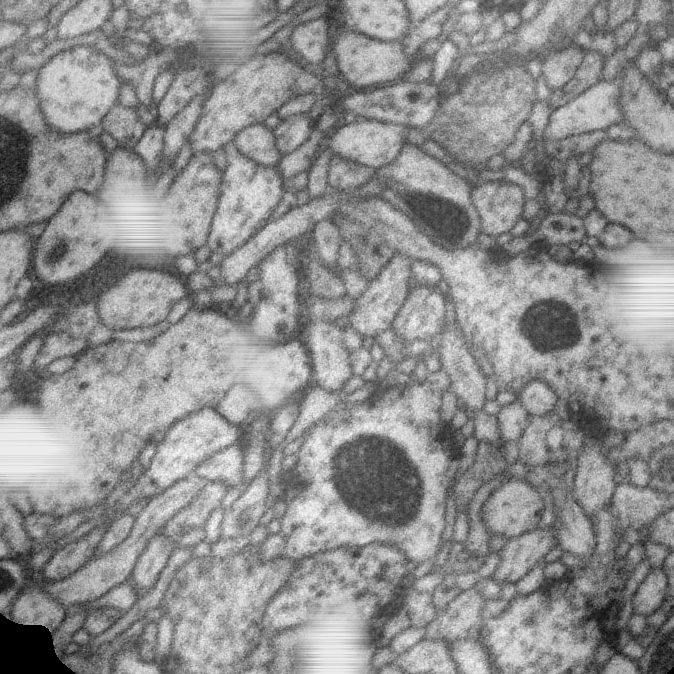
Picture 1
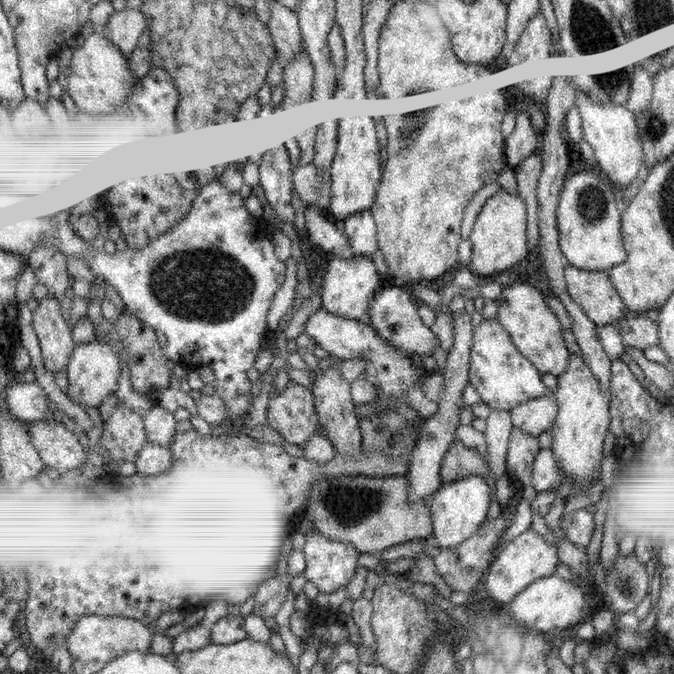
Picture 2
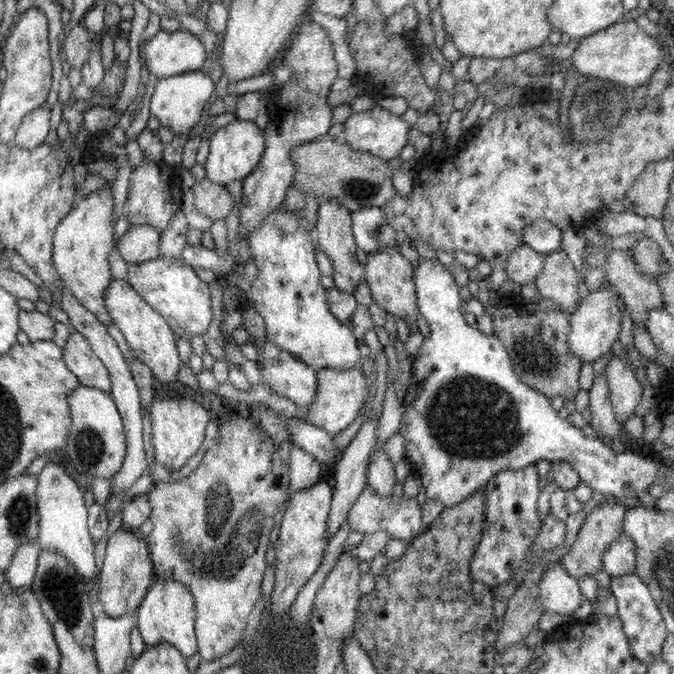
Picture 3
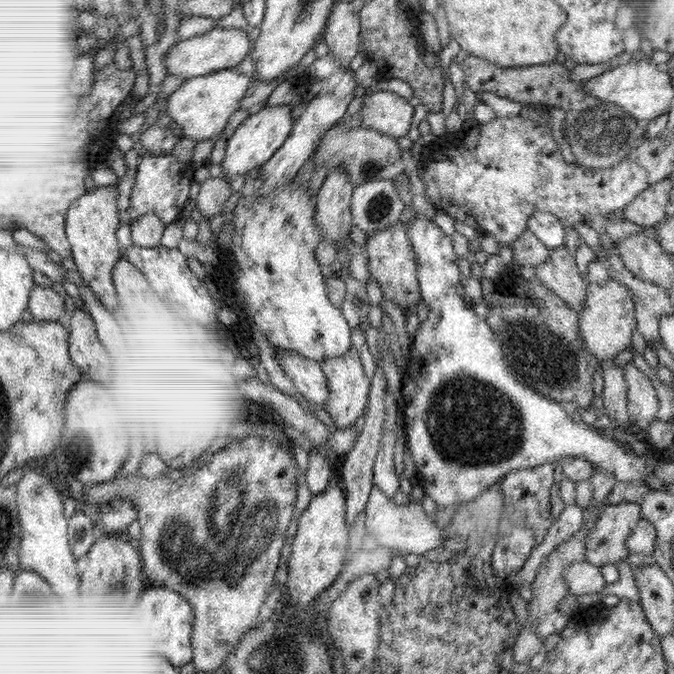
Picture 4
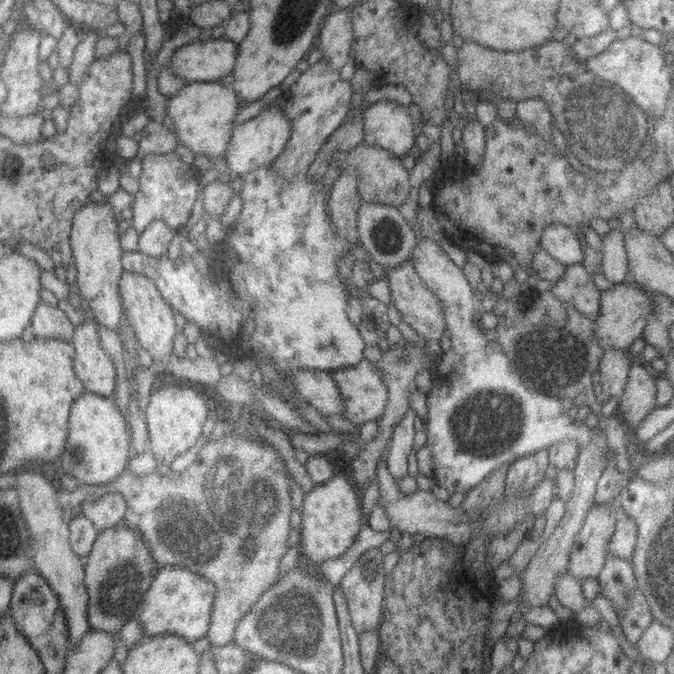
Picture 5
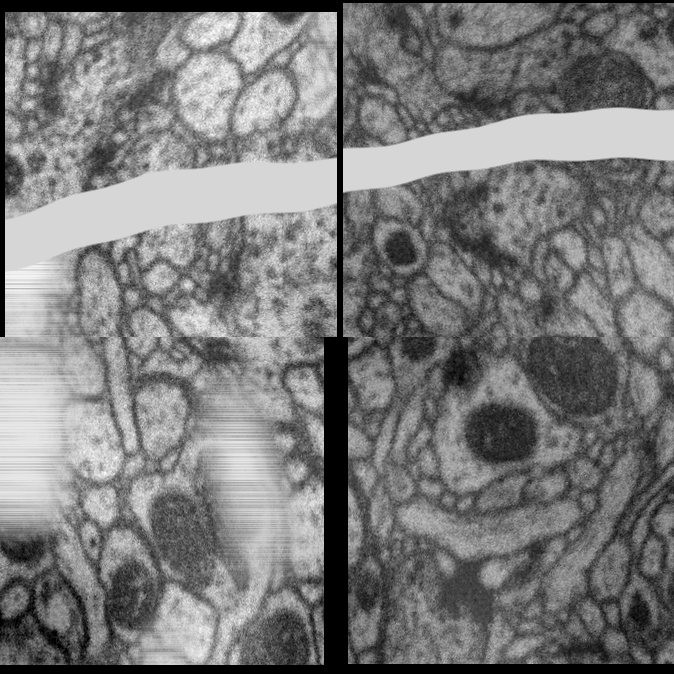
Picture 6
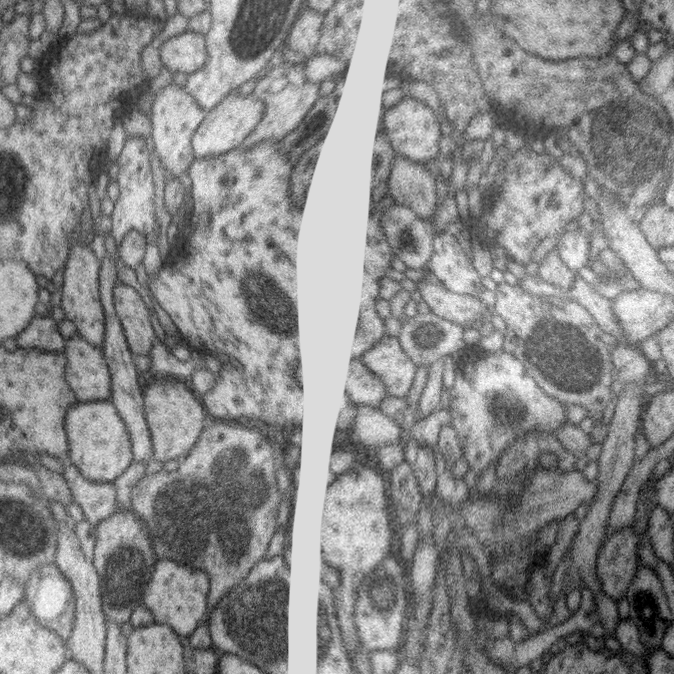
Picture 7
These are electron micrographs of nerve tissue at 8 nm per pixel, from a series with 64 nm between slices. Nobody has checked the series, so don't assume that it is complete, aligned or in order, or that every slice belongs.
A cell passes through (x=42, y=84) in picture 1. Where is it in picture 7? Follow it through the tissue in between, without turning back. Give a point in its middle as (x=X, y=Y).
(x=2, y=305)

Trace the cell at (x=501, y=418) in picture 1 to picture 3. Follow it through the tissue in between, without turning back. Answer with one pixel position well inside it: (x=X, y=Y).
(x=524, y=267)

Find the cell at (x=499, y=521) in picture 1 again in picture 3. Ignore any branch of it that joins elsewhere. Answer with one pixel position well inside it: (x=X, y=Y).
(x=596, y=325)

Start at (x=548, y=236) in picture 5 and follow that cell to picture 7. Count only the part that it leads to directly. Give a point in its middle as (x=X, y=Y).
(x=574, y=248)

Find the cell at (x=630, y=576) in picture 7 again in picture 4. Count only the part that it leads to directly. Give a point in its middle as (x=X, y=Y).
(x=607, y=546)

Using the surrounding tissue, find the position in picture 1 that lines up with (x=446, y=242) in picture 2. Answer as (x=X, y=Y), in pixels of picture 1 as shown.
(x=187, y=331)

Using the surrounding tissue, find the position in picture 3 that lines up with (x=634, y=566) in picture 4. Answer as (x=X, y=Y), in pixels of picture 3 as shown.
(x=618, y=582)

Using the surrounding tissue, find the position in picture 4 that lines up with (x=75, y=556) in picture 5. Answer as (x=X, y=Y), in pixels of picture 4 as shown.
(x=74, y=557)

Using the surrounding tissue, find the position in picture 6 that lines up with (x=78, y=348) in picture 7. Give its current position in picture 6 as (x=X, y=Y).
(x=77, y=344)

